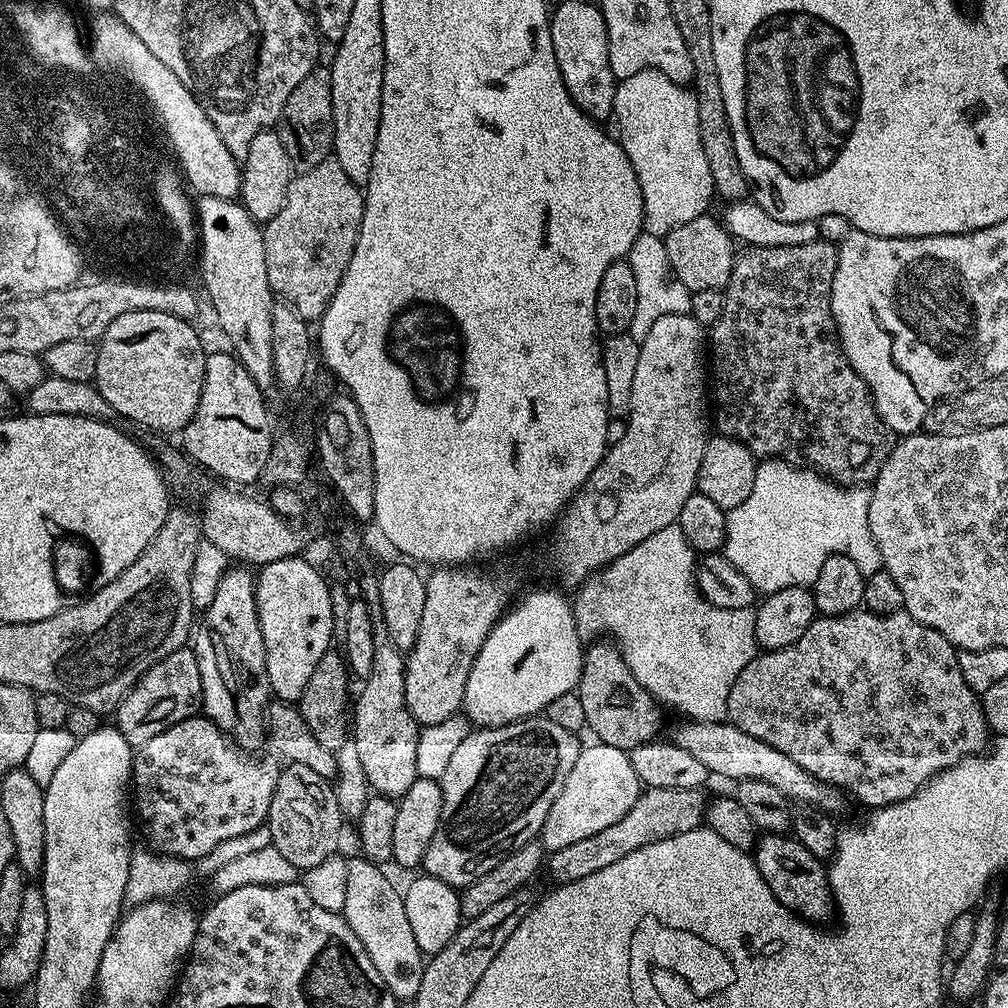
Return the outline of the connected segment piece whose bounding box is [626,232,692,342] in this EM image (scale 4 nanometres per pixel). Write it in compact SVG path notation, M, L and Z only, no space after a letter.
M642 232L631 246L626 259L637 279L638 295L637 309L634 310L633 321L627 332L634 340L642 342L658 318L666 317L667 314L687 315L692 309L692 295L673 275L661 237Z

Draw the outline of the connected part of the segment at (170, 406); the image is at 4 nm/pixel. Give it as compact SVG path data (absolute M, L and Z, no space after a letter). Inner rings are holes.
M142 310L127 312L122 318L114 318L106 326L104 335L96 344L96 389L114 406L117 417L125 416L152 432L183 433L187 424L192 421L198 410L198 398L202 396L202 382L206 374L205 341L200 340L198 331L189 321L174 314L162 314Z

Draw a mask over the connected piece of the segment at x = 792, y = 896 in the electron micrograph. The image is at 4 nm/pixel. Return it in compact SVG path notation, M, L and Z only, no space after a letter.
M764 834L756 841L754 859L758 874L770 886L770 894L782 902L795 916L809 922L828 922L833 919L834 901L828 884L828 870L821 860L791 834Z

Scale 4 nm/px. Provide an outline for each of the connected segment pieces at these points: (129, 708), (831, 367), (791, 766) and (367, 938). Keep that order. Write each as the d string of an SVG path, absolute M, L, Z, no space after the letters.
M182 647L140 675L136 685L120 700L114 713L114 727L130 745L150 742L162 730L197 715L202 708L203 689L196 653L191 647Z
M805 239L794 246L770 246L769 248L749 247L736 257L730 282L722 289L724 309L717 324L710 328L710 376L716 381L710 384L710 400L714 405L714 428L721 436L742 442L757 458L779 458L788 463L819 472L841 486L868 486L875 481L882 470L886 458L890 458L894 443L894 433L882 422L872 401L866 382L850 366L840 348L840 338L836 335L836 323L832 317L832 279L838 266L837 245L828 240Z
M680 722L676 728L674 743L686 750L689 754L694 754L706 766L706 770L713 777L725 776L731 782L742 780L757 780L758 782L770 782L770 786L775 786L782 790L782 794L787 796L789 801L801 804L812 804L815 808L822 808L829 814L837 814L844 808L846 796L841 789L835 788L832 784L827 784L825 780L814 778L794 758L786 758L782 750L774 750L774 746L766 746L758 738L738 730L731 722L715 724L714 722Z
M354 858L348 860L346 870L346 906L343 918L358 934L358 942L366 946L370 962L378 969L382 982L396 996L397 1001L410 1002L422 986L422 974L426 963L426 954L414 938L414 929L410 927L410 918L406 918L406 906L401 889L392 885L385 869L372 860Z

